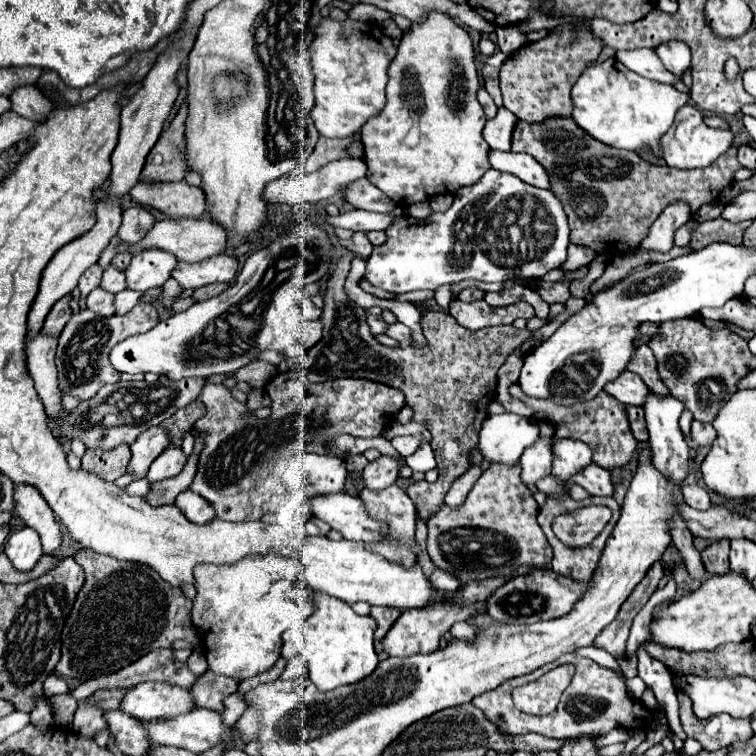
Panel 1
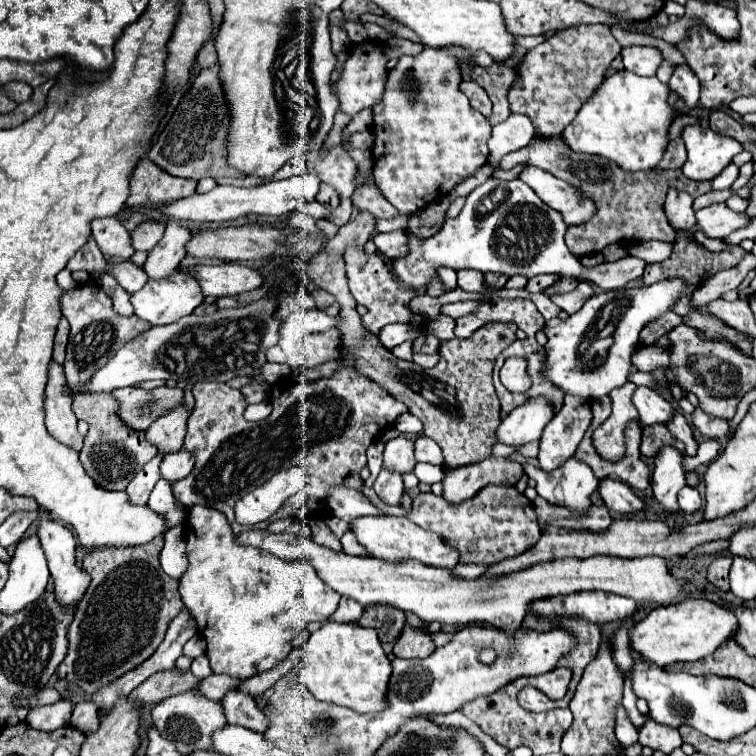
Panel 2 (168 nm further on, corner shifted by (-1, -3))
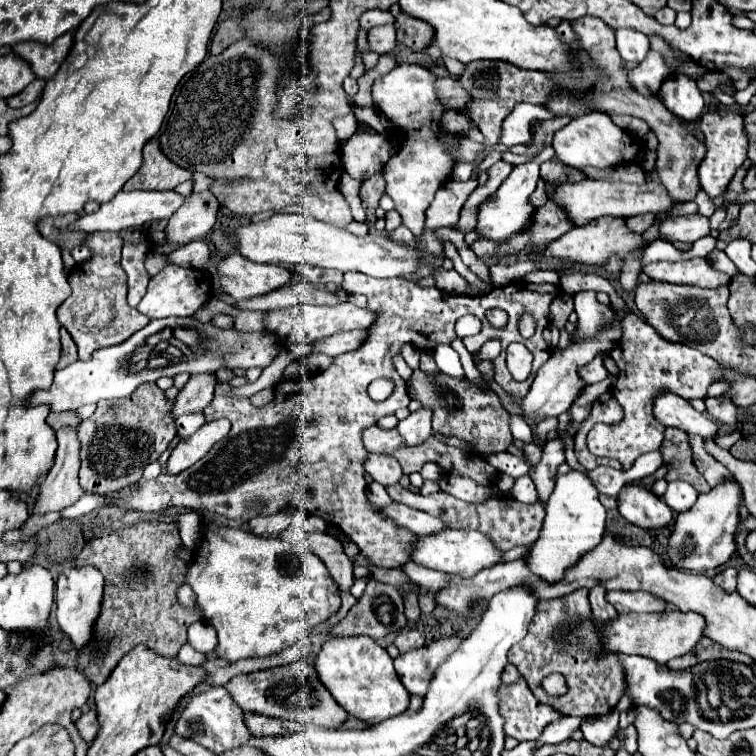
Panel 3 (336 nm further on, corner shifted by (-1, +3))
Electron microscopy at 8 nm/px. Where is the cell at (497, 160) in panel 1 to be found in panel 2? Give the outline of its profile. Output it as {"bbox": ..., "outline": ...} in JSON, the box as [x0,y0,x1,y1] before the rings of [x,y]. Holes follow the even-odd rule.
{"bbox":[520,165,596,225],"outline":[[[526,165],[526,169],[520,173],[520,179],[528,183],[534,193],[554,211],[558,211],[564,217],[566,225],[582,225],[592,219],[596,213],[596,205],[592,199],[588,199],[582,191],[576,191],[570,183],[564,183],[562,179],[556,179],[554,175],[548,175],[546,171]]]}

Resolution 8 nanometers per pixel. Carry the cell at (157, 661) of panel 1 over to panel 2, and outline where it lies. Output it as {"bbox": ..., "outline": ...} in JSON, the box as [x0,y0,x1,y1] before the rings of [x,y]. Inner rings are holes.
{"bbox":[198,675,242,701],"outline":[[[210,675],[208,679],[202,679],[198,685],[198,691],[202,691],[212,701],[222,701],[228,691],[238,691],[242,679],[232,679],[228,675]]]}

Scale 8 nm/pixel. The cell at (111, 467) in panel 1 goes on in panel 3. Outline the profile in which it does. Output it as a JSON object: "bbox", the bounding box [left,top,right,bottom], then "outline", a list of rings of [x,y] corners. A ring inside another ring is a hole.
{"bbox":[78,383,176,495],"outline":[[[144,383],[122,399],[100,401],[94,415],[78,427],[82,443],[80,487],[88,493],[110,495],[136,483],[142,477],[144,467],[156,461],[176,437],[174,419],[168,417],[170,407],[172,401],[168,401],[154,383]]]}

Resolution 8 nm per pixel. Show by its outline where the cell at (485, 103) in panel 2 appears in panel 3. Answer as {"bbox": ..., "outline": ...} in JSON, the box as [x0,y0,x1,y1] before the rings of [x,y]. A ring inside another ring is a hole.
{"bbox":[436,77,472,107],"outline":[[[440,77],[436,81],[436,89],[438,89],[440,101],[444,101],[450,107],[464,107],[472,103],[472,97],[456,77]]]}

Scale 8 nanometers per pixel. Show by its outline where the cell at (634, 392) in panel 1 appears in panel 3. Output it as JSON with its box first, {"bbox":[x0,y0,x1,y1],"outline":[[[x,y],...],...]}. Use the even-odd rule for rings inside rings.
{"bbox":[652,393,718,439],"outline":[[[660,393],[654,397],[652,415],[666,427],[676,427],[686,433],[698,433],[704,439],[714,439],[718,433],[718,423],[708,415],[698,413],[690,403],[674,393]]]}

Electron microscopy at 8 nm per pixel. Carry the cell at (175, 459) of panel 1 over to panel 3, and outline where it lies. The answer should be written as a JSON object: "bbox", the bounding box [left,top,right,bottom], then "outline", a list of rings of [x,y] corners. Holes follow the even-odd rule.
{"bbox":[168,419,230,475],"outline":[[[226,419],[204,423],[194,435],[180,441],[172,449],[172,455],[168,459],[168,473],[176,475],[176,473],[182,473],[184,469],[192,467],[196,461],[200,461],[204,457],[204,453],[208,453],[208,449],[212,449],[212,445],[216,441],[226,437],[228,431],[230,431],[230,425],[226,425]]]}

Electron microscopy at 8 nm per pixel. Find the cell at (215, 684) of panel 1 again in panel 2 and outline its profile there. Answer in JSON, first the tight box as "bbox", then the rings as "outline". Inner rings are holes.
{"bbox":[224,691,270,733],"outline":[[[230,691],[224,701],[224,715],[230,725],[242,725],[246,729],[264,733],[270,727],[270,719],[256,707],[254,697],[240,693],[240,691]]]}

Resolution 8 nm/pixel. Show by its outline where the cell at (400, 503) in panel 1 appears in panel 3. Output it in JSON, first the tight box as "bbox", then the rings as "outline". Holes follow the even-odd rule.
{"bbox":[364,453,402,487],"outline":[[[370,453],[368,459],[364,461],[364,469],[370,473],[370,477],[378,483],[382,483],[384,487],[396,485],[398,479],[402,477],[402,469],[400,463],[394,457],[388,455],[378,455],[378,453]]]}

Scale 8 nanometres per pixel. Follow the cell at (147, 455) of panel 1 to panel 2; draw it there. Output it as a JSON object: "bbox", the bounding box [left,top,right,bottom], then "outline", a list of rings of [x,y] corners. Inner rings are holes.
{"bbox":[146,403,192,453],"outline":[[[180,403],[180,407],[174,407],[172,411],[166,411],[164,417],[156,419],[150,429],[146,431],[146,439],[156,445],[162,453],[174,453],[182,449],[182,441],[186,435],[186,423],[192,411]]]}

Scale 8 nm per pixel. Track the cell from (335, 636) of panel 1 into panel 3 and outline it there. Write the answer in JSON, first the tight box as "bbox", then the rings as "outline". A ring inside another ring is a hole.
{"bbox":[314,635,410,725],"outline":[[[328,635],[314,657],[314,669],[322,685],[332,693],[338,705],[352,717],[376,725],[388,717],[400,715],[410,703],[410,695],[396,677],[392,657],[368,635],[334,637]]]}

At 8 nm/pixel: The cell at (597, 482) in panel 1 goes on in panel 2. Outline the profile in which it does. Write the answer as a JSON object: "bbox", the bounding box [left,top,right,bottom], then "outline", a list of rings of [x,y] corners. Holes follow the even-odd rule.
{"bbox":[598,479,646,515],"outline":[[[602,479],[598,491],[610,511],[630,515],[630,513],[646,509],[646,501],[640,495],[636,495],[630,485],[622,483],[622,481]]]}

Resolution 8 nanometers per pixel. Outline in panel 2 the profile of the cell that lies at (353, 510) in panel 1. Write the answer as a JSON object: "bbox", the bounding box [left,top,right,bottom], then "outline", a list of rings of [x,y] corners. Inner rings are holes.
{"bbox":[350,517,460,569],"outline":[[[358,517],[350,523],[352,533],[358,537],[358,541],[378,559],[392,561],[392,563],[402,563],[404,559],[416,559],[424,565],[430,567],[446,567],[452,569],[460,563],[460,553],[446,545],[444,539],[432,531],[424,531],[416,523],[412,523],[408,517]]]}

